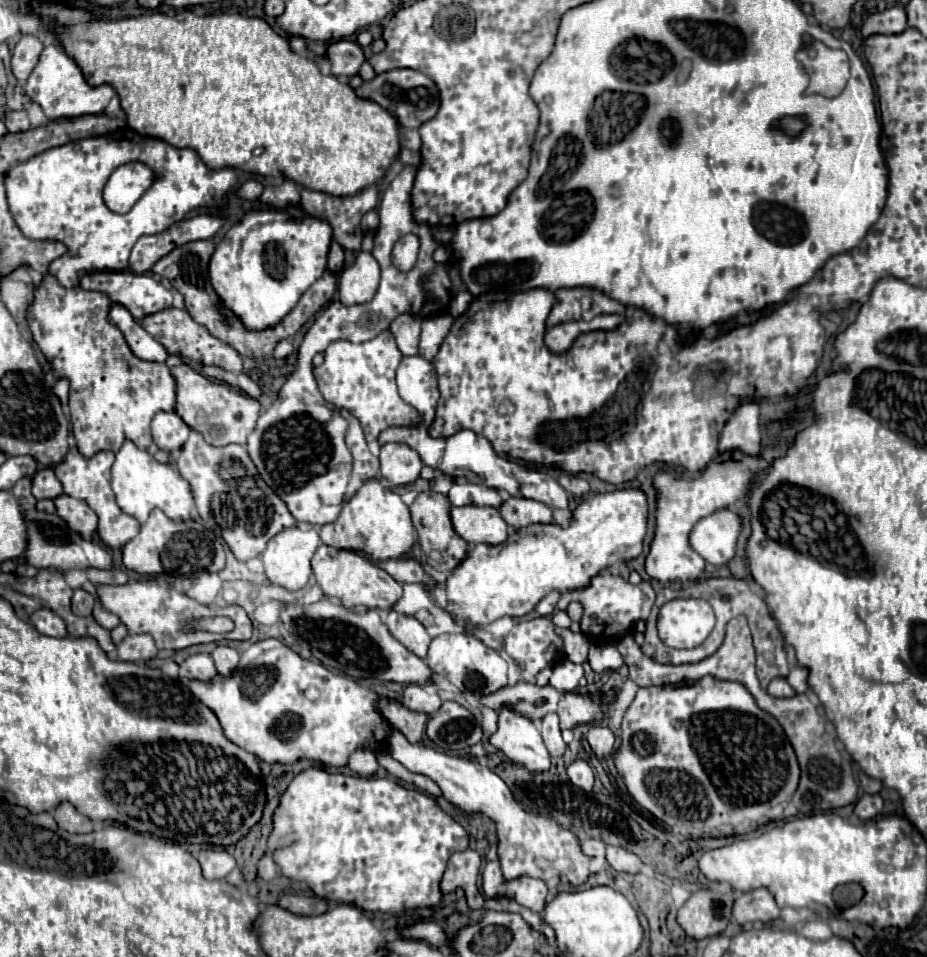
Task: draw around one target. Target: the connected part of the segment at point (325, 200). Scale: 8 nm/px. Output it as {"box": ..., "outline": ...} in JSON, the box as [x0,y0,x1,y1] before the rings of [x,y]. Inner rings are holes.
{"box":[301,186,377,250],"outline":[[[369,186],[353,196],[331,196],[323,192],[301,190],[301,208],[307,216],[323,218],[333,228],[333,238],[347,250],[359,250],[361,246],[361,230],[359,220],[365,212],[377,206],[377,188]],[[315,212],[315,214],[313,214]],[[321,214],[321,216],[317,216]]]}

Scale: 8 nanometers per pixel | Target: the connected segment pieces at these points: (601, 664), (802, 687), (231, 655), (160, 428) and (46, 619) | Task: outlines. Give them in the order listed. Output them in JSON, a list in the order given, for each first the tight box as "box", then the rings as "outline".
[{"box":[587,644,623,672],"outline":[[[591,644],[589,648],[589,658],[587,662],[595,672],[605,672],[605,670],[617,670],[623,666],[623,656],[613,644]]]},{"box":[787,666,809,692],"outline":[[[793,666],[789,676],[787,676],[787,682],[795,688],[795,692],[807,692],[809,690],[809,684],[807,684],[807,676],[809,676],[809,670],[803,668],[803,666]]]},{"box":[211,646,239,676],"outline":[[[217,646],[211,652],[211,656],[213,656],[215,668],[221,676],[229,676],[229,672],[233,672],[233,668],[237,668],[237,664],[239,664],[239,652],[229,646]]]},{"box":[151,412,189,452],"outline":[[[157,412],[151,422],[151,432],[159,450],[175,452],[185,444],[189,426],[175,412]]]},{"box":[31,610,67,638],"outline":[[[37,610],[33,616],[31,616],[31,624],[41,632],[41,634],[47,634],[47,636],[57,636],[57,638],[63,638],[67,636],[67,626],[65,622],[53,612],[53,610]]]}]

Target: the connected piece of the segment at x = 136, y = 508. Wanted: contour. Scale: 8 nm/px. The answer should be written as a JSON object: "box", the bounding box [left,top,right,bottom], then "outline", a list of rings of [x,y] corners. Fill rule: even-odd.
{"box":[111,440,193,522],"outline":[[[125,440],[121,450],[115,454],[115,462],[111,466],[111,488],[119,508],[139,522],[145,522],[153,508],[161,508],[171,520],[187,520],[193,508],[191,488],[181,474],[169,464],[157,462],[151,454],[147,454],[147,450],[137,448],[131,440]]]}

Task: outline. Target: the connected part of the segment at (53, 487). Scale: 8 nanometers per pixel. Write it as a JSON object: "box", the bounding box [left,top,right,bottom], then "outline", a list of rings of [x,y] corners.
{"box":[33,468,63,500],"outline":[[[43,468],[33,476],[33,496],[37,500],[47,500],[47,498],[53,500],[61,494],[63,494],[63,486],[51,468]]]}

